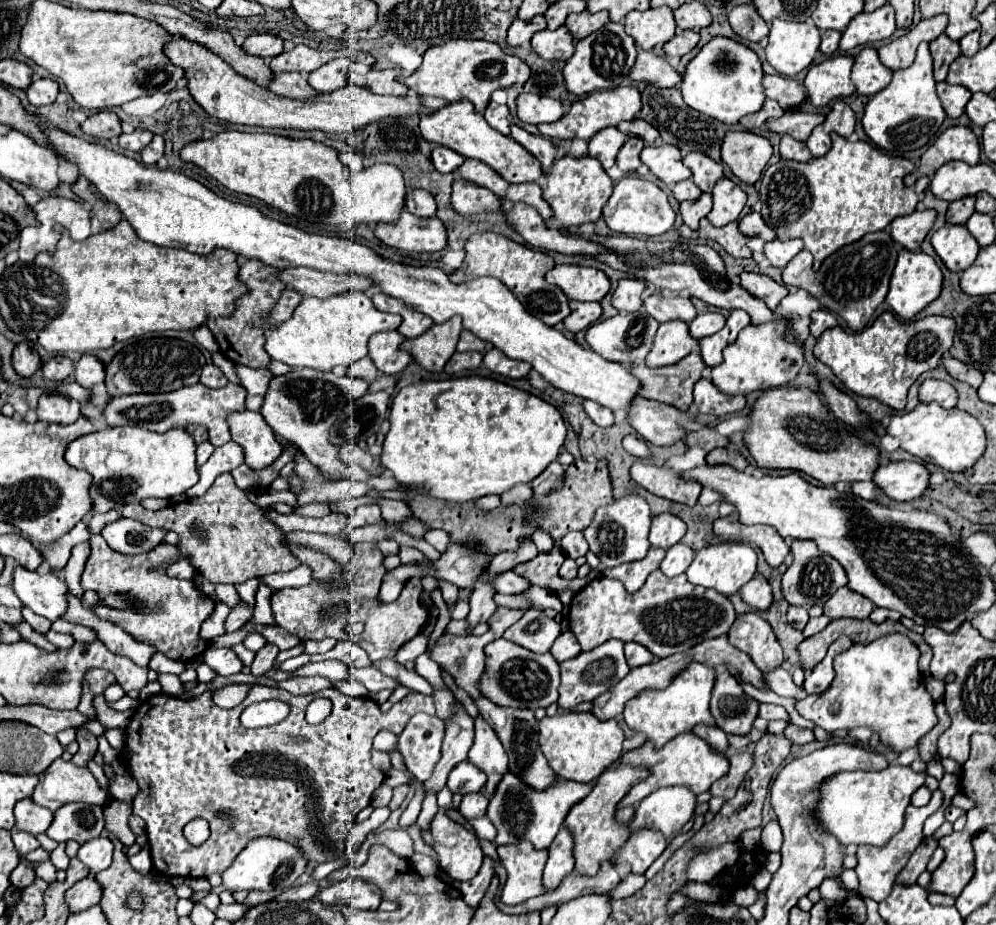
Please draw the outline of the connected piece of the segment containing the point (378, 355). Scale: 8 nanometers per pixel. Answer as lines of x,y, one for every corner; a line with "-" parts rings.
385,331
385,333
371,335
369,357
373,359
375,367
381,373
387,373
387,375
401,373
413,361
413,357
407,351
399,349
403,341
405,337
401,337
397,331

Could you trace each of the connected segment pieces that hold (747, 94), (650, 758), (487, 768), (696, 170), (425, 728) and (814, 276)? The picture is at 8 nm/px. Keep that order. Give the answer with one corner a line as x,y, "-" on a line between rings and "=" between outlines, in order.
715,37
689,61
681,83
681,93
683,101
691,109
725,125
735,125
743,115
755,113
763,107
765,93
761,87
761,79
761,61
749,47
727,37
=
685,733
685,735
677,735
677,739
671,739
669,743
665,743
665,747
657,749
653,747
653,743
645,743
643,747
625,753
619,763
631,763
631,765
643,765
651,769
651,775
647,779
643,779
641,783
637,783
627,797
619,803
619,807
627,807
633,805
641,799
645,799
651,791
659,789
659,787
669,787
669,785
687,785
693,793
703,793
711,787
713,781
717,781
719,777
723,777
729,771
729,759
719,753
713,751
713,747
709,747
701,737
697,737
695,733
=
481,715
475,719
475,741
469,751
469,761
487,775
485,793
493,795
497,783
501,783
503,775
509,771
507,753
487,721
481,719
=
689,153
683,163
691,169
691,181
703,191
703,193
711,193
711,189
715,187
717,179
723,177
723,167
719,163
715,163
713,159
709,159
705,153
=
417,713
409,719
407,727
399,735
399,751
411,775
425,783
435,763
441,757
441,741
445,735
445,723
439,717
=
877,231
829,255
817,273
811,269
809,251
803,249
783,269
783,283
805,289
821,303
823,309
839,315
851,331
861,331
869,323
873,311
883,303
887,295
895,261
897,261
897,245
893,243
887,231

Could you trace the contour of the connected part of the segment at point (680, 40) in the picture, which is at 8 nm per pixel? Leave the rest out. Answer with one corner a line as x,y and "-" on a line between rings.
679,31
671,41
665,43
665,55
673,55
673,57
683,57
685,53
693,51
699,43
699,33
695,31

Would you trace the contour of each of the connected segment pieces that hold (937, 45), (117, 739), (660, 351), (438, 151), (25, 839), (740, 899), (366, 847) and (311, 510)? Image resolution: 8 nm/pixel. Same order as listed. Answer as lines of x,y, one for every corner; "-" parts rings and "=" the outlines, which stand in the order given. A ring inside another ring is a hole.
947,35
937,37
929,43
929,51
933,55
933,67
935,67
935,81
945,81
949,65
961,55
959,43
949,39
=
110,728
107,733
104,734
109,745
117,750
121,750
125,745
125,733
119,728
=
667,321
659,325
653,347
647,355
649,367
663,367
673,365
681,357
689,355
691,351
697,351
697,339
693,339
687,331
687,323
683,321
=
441,145
433,147
433,165
439,173
453,173
463,165
463,161
465,161
465,157
461,157
459,153
455,153
447,147
441,147
=
13,829
13,831
11,831
11,839
13,839
13,843
15,843
15,847
17,847
17,851
19,851
21,855
23,855
23,853
29,853
29,851
33,851
33,849
39,847
37,839
35,839
33,835
27,835
25,831
=
747,885
747,887
739,887
735,893
733,893
733,901
737,903
737,905
743,905
743,907
749,907
749,905
753,905
759,897
763,897
765,893
757,893
751,885
=
397,829
397,831
387,831
387,833
371,833
367,837
367,841
363,843
363,851
359,851
359,855
353,859
351,865
353,867
363,865
373,845
389,847
389,851
393,851
395,855
401,855
403,859
411,859
411,855
413,855
413,841
407,831
=
309,503
297,509
297,515
301,517
325,517
329,513
331,513
329,505
323,505
323,503

